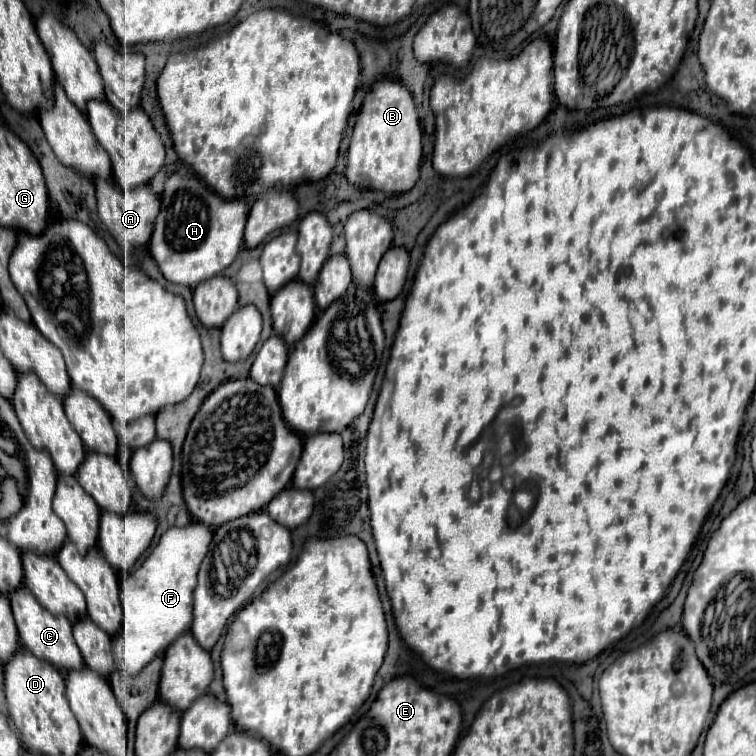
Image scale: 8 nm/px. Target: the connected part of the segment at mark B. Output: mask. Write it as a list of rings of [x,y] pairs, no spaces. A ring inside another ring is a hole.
[[[378,79],[368,91],[348,147],[346,177],[356,187],[402,193],[414,187],[422,161],[422,127],[412,93],[392,79]]]

